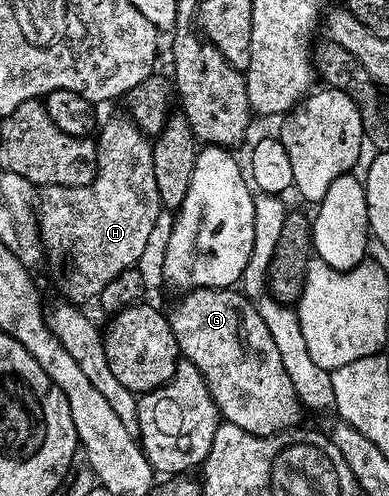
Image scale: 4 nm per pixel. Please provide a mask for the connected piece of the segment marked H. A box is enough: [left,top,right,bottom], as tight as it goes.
[36,117,164,304]

